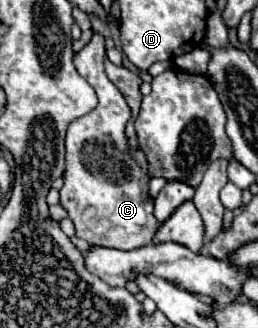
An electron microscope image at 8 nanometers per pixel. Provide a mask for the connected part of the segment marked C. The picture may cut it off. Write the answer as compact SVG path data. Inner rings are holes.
M94 33L90 43L74 55L78 73L94 87L98 95L98 107L84 117L74 119L68 127L66 171L64 187L60 189L60 205L74 223L76 237L86 239L90 245L130 251L150 245L160 229L160 221L154 215L154 199L148 195L150 163L146 161L146 153L142 149L130 149L128 137L124 133L126 121L130 119L130 107L120 89L108 79L104 71L104 57L106 47L104 35L100 33ZM94 149L100 155L98 159L94 159Z

